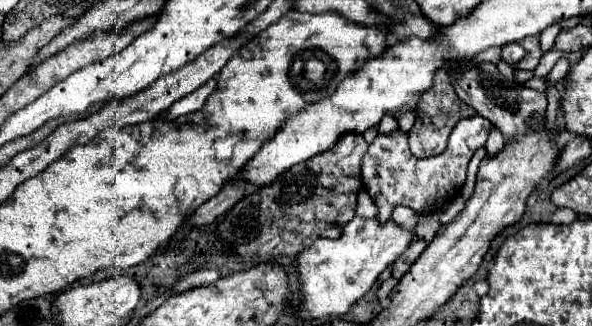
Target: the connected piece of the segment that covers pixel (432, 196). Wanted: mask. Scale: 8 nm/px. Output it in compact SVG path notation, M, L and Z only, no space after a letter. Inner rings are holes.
M481 115L461 119L449 137L447 149L441 155L427 159L417 159L409 153L407 135L399 129L389 135L377 135L361 163L361 181L379 209L377 219L381 219L383 223L385 219L391 219L391 213L397 205L409 207L419 215L425 215L427 207L431 207L431 211L439 211L447 201L459 195L467 177L467 165L473 153L485 145L489 131L491 123Z

